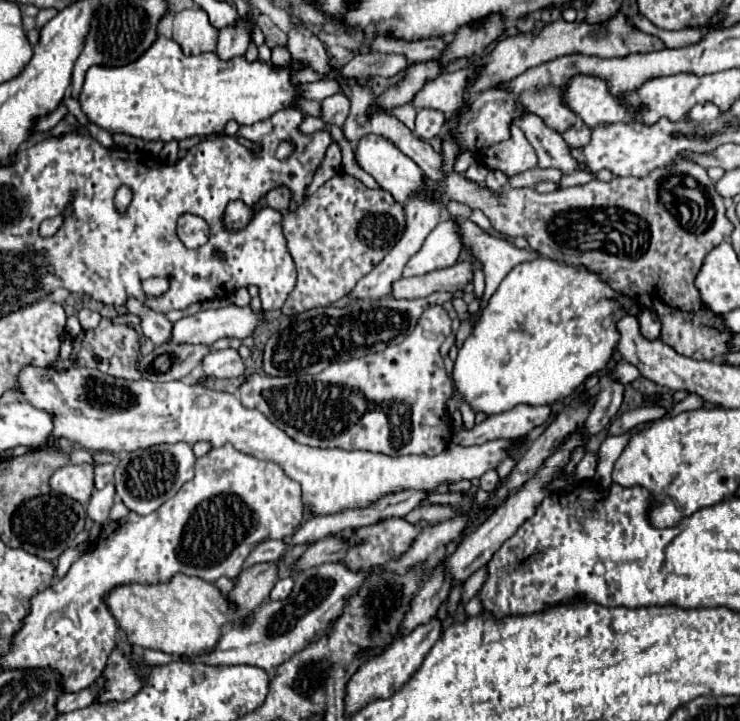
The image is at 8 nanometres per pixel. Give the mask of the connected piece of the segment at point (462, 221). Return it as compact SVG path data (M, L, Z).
M451 216L451 220L459 226L461 242L477 260L485 272L485 294L483 294L483 304L487 304L489 296L497 290L501 280L509 274L509 270L521 262L529 262L533 258L539 258L535 250L529 248L517 248L511 240L507 238L497 238L487 234L483 228L479 228L475 222L467 218L457 218Z

